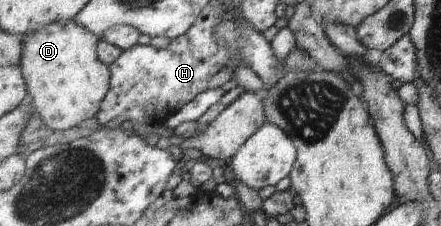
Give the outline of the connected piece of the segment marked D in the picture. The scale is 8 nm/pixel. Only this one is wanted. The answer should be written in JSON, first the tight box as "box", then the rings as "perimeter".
{"box":[19,19,112,131],"perimeter":[[[75,19],[54,22],[25,37],[19,65],[28,82],[29,101],[35,112],[39,113],[45,124],[54,131],[72,129],[100,112],[102,102],[110,89],[112,72],[110,65],[105,64],[97,54],[99,42],[100,38],[95,33],[81,26]]]}

